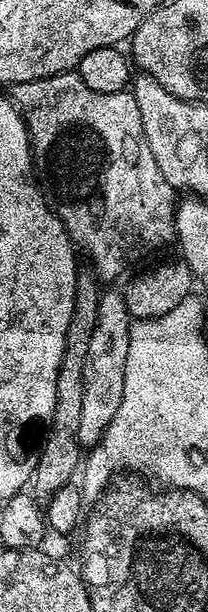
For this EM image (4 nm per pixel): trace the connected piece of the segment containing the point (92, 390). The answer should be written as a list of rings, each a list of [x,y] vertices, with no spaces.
[[[103,291],[98,298],[96,330],[92,330],[92,343],[88,345],[88,358],[84,358],[84,402],[80,409],[78,440],[84,446],[93,446],[102,439],[104,430],[116,418],[124,398],[124,366],[128,360],[128,342],[132,317],[126,308],[121,291]]]

